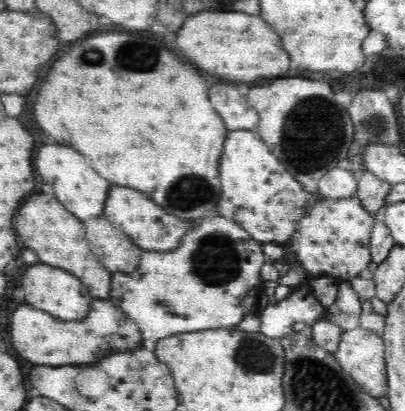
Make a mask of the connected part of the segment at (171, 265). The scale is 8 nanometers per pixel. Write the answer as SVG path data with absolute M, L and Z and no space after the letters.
M211 214L208 217L199 219L196 227L192 227L186 237L182 239L180 247L176 248L176 251L170 250L169 252L146 252L142 251L138 266L132 273L116 272L111 273L110 290L107 293L107 299L110 303L114 304L116 308L120 308L126 316L134 320L134 323L140 328L142 339L144 344L142 346L152 346L159 338L165 338L170 334L197 332L205 329L226 329L231 325L236 325L242 321L242 318L249 312L250 309L254 309L254 303L256 303L256 297L260 294L260 287L262 281L260 277L260 269L264 265L264 261L268 259L264 255L262 250L262 242L253 240L250 234L234 223L234 220L228 220L226 217Z

